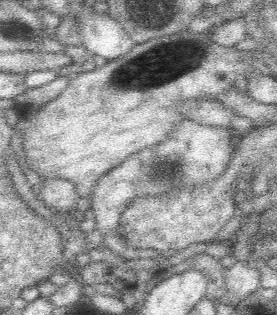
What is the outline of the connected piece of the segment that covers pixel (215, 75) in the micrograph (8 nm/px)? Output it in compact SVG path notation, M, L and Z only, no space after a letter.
M182 32L175 35L152 38L142 44L134 44L128 54L96 67L94 70L82 71L70 78L68 86L52 102L46 102L35 111L32 126L24 134L22 152L26 160L22 166L34 168L38 174L64 178L76 184L80 198L92 200L96 182L130 154L143 148L164 142L174 130L174 126L185 117L177 104L194 98L217 98L230 90L237 77L246 77L248 73L258 70L255 53L242 52L234 47L214 44L211 32Z

